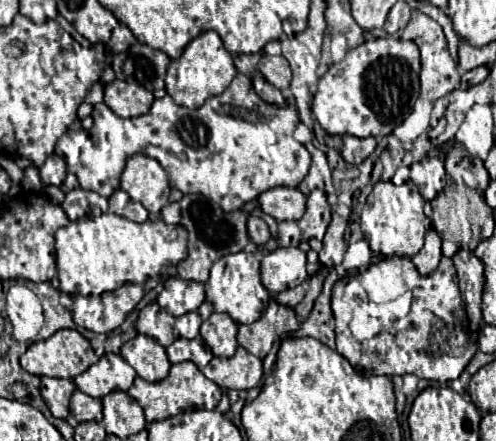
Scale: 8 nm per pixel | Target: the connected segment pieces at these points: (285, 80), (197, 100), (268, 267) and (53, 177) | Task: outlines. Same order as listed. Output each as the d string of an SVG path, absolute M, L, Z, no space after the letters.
M263 54L257 68L265 76L267 82L271 82L275 88L279 88L283 94L287 94L291 72L289 72L289 64L285 64L285 58L283 56Z
M203 32L195 40L191 40L179 60L173 60L167 72L167 92L171 98L187 108L199 108L209 96L221 94L231 80L235 78L237 70L233 66L231 54L223 48L223 42L217 32Z
M277 248L267 252L261 260L261 282L271 294L295 288L307 280L307 256L301 248Z
M51 154L45 160L45 164L39 168L39 174L41 174L41 182L45 186L49 186L49 184L61 186L63 180L65 180L65 176L67 176L67 164L65 164L65 160L61 156Z

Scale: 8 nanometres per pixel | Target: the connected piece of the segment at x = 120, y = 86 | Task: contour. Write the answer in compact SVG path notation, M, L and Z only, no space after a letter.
M113 80L111 84L105 84L105 104L121 118L147 114L153 106L153 100L155 96L139 84L127 84L123 80Z

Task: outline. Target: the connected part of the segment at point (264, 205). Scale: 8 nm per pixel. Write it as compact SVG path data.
M271 188L259 198L259 206L265 214L271 214L275 220L299 220L305 214L305 196L297 188Z

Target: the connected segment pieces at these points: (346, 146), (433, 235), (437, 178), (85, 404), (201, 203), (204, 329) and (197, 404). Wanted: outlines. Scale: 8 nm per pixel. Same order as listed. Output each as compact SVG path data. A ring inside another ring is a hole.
M343 136L343 148L341 156L349 164L361 164L373 150L377 148L375 138L355 138L355 136Z
M431 228L425 234L425 246L421 248L421 252L417 256L413 256L413 264L417 266L417 270L421 274L429 274L437 268L441 256L443 256L441 254L441 236L435 228Z
M425 158L411 166L411 180L419 186L425 200L433 200L447 184L445 162L439 158Z
M75 390L71 396L71 414L75 416L77 422L87 422L87 420L101 422L103 420L103 404L101 404L101 400L91 398L91 396L83 394L81 390Z
M185 194L181 202L165 206L161 210L161 218L167 224L183 224L189 232L189 256L181 264L177 264L179 278L183 280L207 282L209 270L217 258L225 256L225 252L241 252L249 242L245 212L225 212L219 204L213 204L209 198L203 198L201 194Z
M213 312L203 324L201 324L201 338L211 348L215 356L229 358L237 350L237 322L229 314Z
M185 362L185 364L173 364L169 376L161 382L147 382L143 378L135 378L133 386L129 388L129 394L141 404L147 422L157 422L157 420L171 418L189 408L213 410L219 398L223 396L223 390L217 388L217 384L213 384L209 378L205 378L205 374L195 364Z

